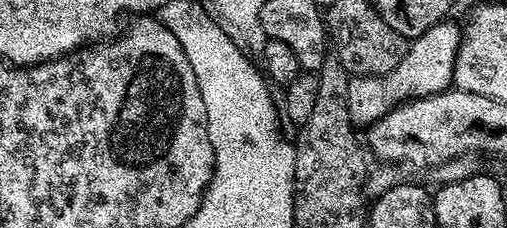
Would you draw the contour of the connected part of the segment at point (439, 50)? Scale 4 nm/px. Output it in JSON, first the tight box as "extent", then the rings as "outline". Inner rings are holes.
{"extent":[347,20,462,128],"outline":[[[453,20],[442,21],[418,38],[412,39],[403,60],[391,72],[350,77],[347,104],[354,127],[368,128],[384,114],[391,113],[393,107],[400,106],[411,98],[426,98],[450,89],[454,85],[456,54],[462,43],[462,27],[457,27]]]}

